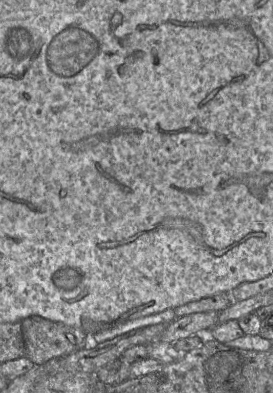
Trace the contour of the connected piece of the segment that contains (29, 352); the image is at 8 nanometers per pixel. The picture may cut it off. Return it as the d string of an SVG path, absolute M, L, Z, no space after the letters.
M30 316L21 321L25 356L36 367L43 367L50 360L59 360L86 346L87 334L81 329L57 323L40 316Z

